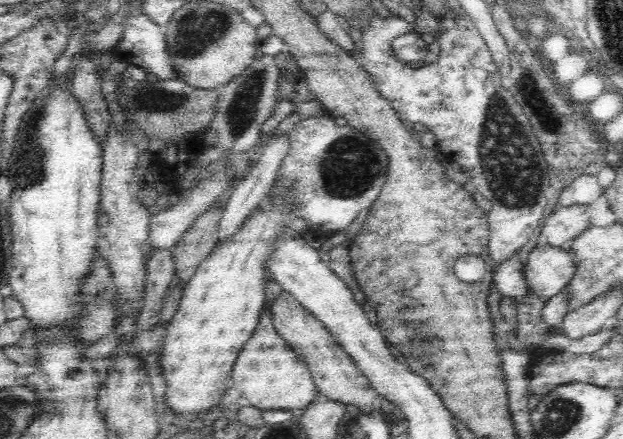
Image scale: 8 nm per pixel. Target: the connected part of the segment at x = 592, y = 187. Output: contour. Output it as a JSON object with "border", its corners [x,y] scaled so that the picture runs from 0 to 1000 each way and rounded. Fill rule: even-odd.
{"border":[[[934,399],[921,408],[896,446],[894,467],[912,472],[915,467],[950,467],[971,440],[961,408],[953,399]]]}

